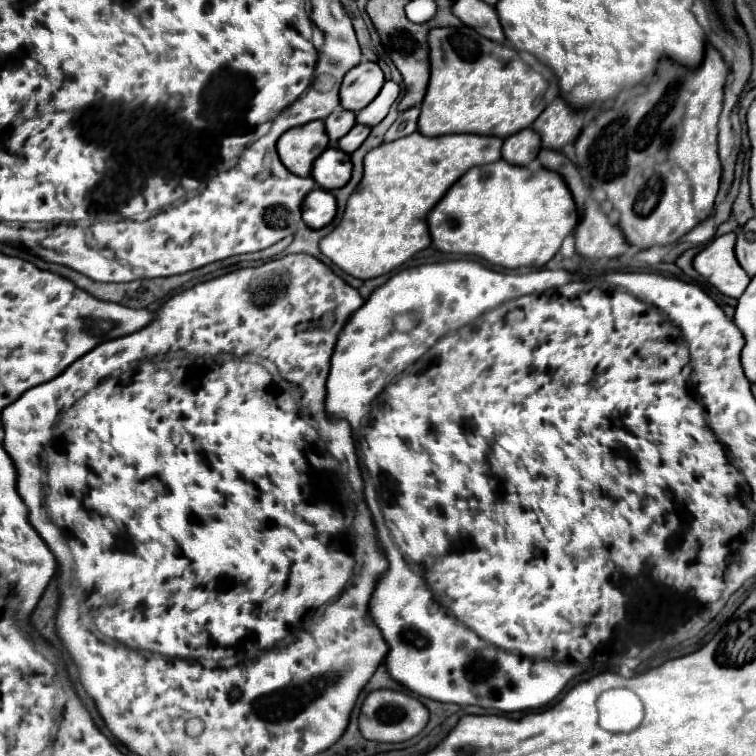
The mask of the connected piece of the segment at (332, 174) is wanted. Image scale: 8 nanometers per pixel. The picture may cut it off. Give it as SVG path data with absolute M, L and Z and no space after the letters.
M327 148L315 162L311 170L311 178L323 188L323 190L337 190L345 186L351 178L351 160L345 156L345 152L337 148Z

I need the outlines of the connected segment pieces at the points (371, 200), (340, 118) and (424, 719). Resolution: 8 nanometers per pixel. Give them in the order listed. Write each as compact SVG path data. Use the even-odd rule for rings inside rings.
M413 132L401 140L385 142L365 156L365 172L357 190L349 196L347 208L341 222L321 238L319 250L343 272L369 280L381 274L389 274L407 262L413 254L431 244L427 228L427 212L443 198L453 182L457 182L467 170L483 164L497 162L501 158L501 138L493 136L475 136L475 134L449 134L439 138L425 138L419 132Z
M337 108L335 112L331 112L325 118L325 128L331 138L331 144L335 144L341 136L345 136L345 132L349 132L349 128L353 128L353 124L355 124L355 112L349 112L343 108Z
M375 690L367 694L361 714L359 714L359 730L363 738L375 742L405 742L417 736L429 722L429 710L411 694L401 690Z

